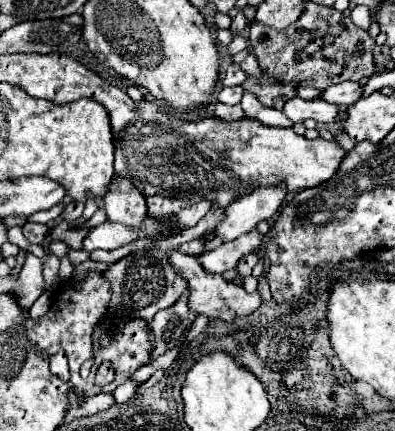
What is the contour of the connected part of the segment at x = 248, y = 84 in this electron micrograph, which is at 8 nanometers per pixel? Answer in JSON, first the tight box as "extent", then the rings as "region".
{"extent":[243,73,295,107],"region":[[[267,73],[263,75],[261,81],[253,79],[253,77],[247,77],[247,81],[243,83],[243,89],[245,91],[253,91],[257,95],[257,99],[265,105],[265,107],[271,107],[273,105],[273,97],[277,95],[283,95],[285,99],[291,99],[295,97],[295,87],[291,83],[277,83],[275,79],[271,79]]]}

